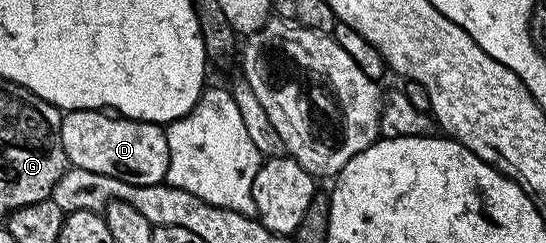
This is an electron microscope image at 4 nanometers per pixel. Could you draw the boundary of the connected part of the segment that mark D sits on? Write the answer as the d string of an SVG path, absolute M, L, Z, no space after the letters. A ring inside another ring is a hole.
M79 108L61 117L61 141L70 165L107 174L135 186L160 184L167 174L169 147L165 128L149 120L130 120L105 110Z

